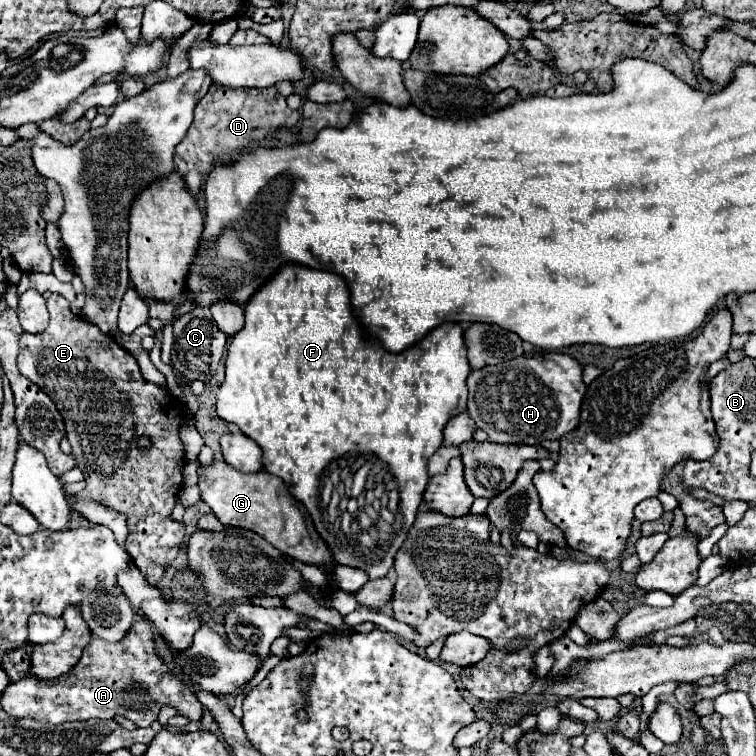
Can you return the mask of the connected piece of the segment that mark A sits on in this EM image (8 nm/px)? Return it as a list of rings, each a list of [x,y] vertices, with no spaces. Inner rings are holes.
[[[137,620],[119,642],[107,642],[93,636],[83,650],[81,660],[63,676],[55,680],[39,680],[25,676],[19,682],[11,682],[1,694],[3,710],[13,718],[33,718],[43,724],[65,724],[89,718],[113,718],[121,714],[141,728],[149,728],[157,720],[161,706],[175,706],[179,714],[189,720],[199,720],[203,706],[197,696],[179,682],[163,662],[153,646],[153,626],[145,620]]]

